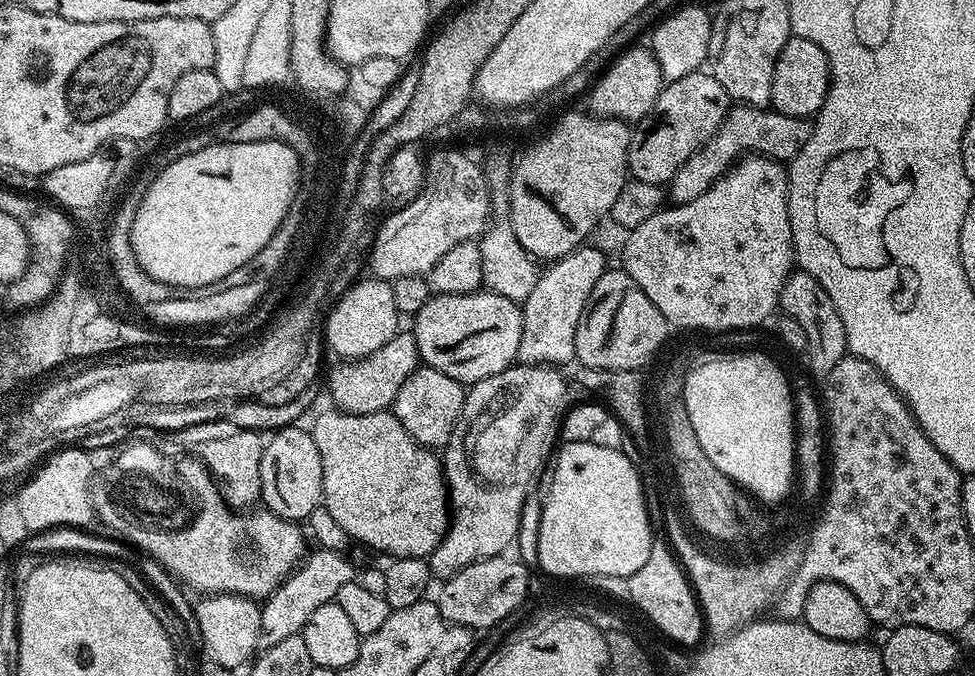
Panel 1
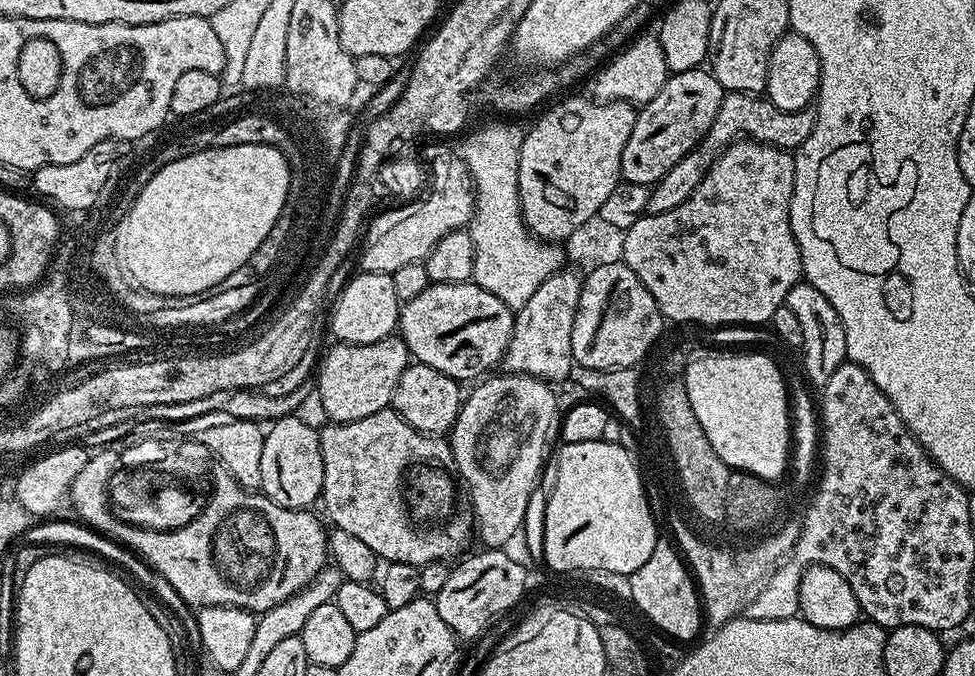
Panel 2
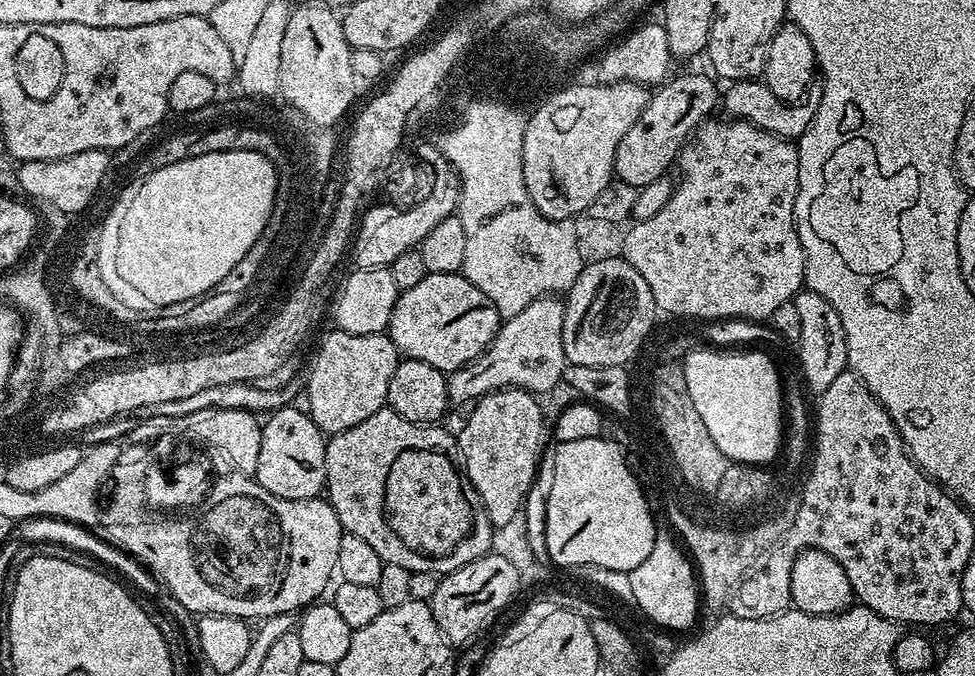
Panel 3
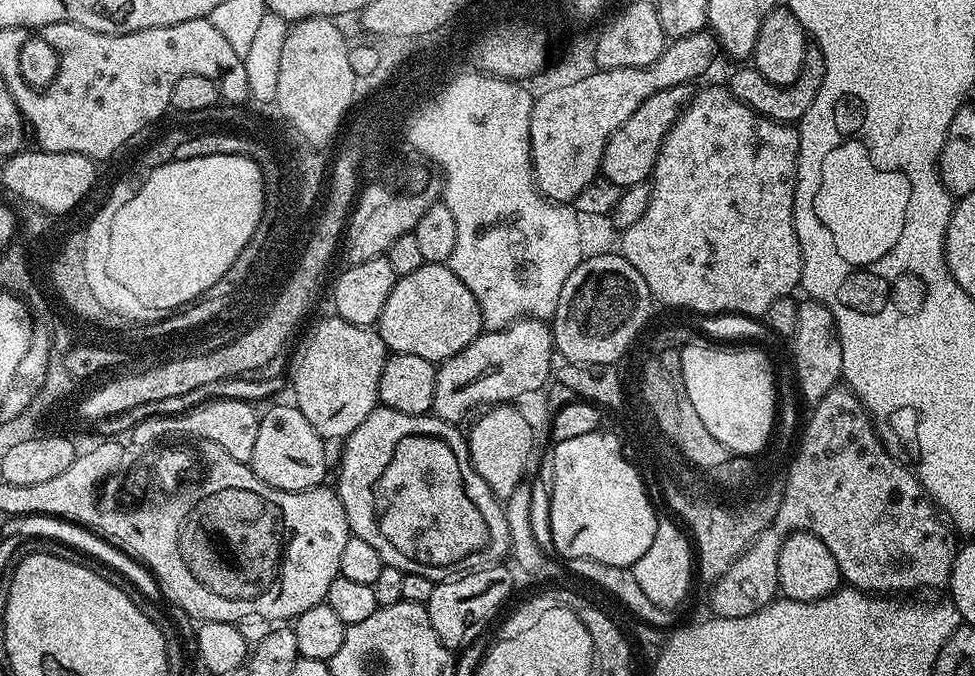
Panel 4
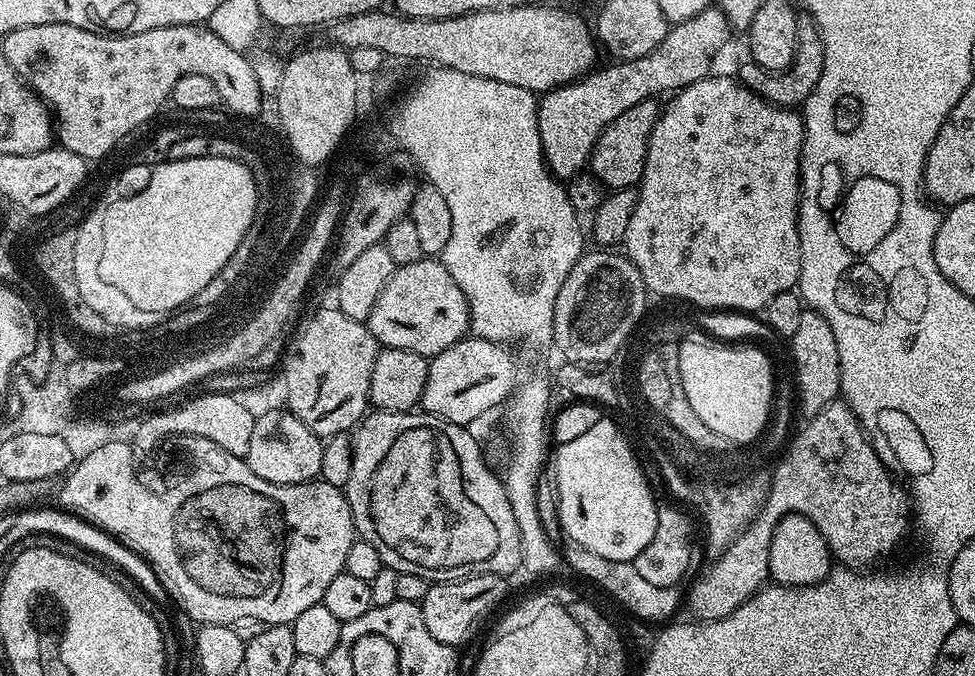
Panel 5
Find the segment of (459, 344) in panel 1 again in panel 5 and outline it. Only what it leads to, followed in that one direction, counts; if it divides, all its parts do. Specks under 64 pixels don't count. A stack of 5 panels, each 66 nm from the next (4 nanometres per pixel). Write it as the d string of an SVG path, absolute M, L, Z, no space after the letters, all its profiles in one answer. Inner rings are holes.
M436 258L399 265L382 294L378 294L378 302L374 302L366 323L377 345L410 350L429 358L442 354L442 350L465 339L470 332L466 294L458 290L458 282L450 278L450 270Z

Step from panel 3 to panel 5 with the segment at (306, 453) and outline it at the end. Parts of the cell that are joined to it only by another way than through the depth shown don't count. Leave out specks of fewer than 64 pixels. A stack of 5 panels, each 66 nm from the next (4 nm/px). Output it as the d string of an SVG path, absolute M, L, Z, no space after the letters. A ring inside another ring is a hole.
M272 408L256 416L246 457L250 470L254 470L258 478L266 478L266 482L275 484L304 484L308 480L317 479L325 447L321 437L293 412L280 408Z

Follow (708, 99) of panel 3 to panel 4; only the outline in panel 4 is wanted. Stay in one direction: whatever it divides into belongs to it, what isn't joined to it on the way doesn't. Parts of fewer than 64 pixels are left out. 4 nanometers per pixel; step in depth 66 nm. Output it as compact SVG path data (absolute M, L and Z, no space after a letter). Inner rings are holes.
M692 84L674 86L670 90L658 90L658 94L650 94L650 98L646 98L646 102L642 102L642 106L638 106L638 110L634 110L634 114L630 114L630 118L626 118L626 122L622 122L618 130L614 130L610 142L606 144L600 163L603 179L614 182L622 190L645 183L651 177L666 134L676 125L676 119L692 101L693 95Z

